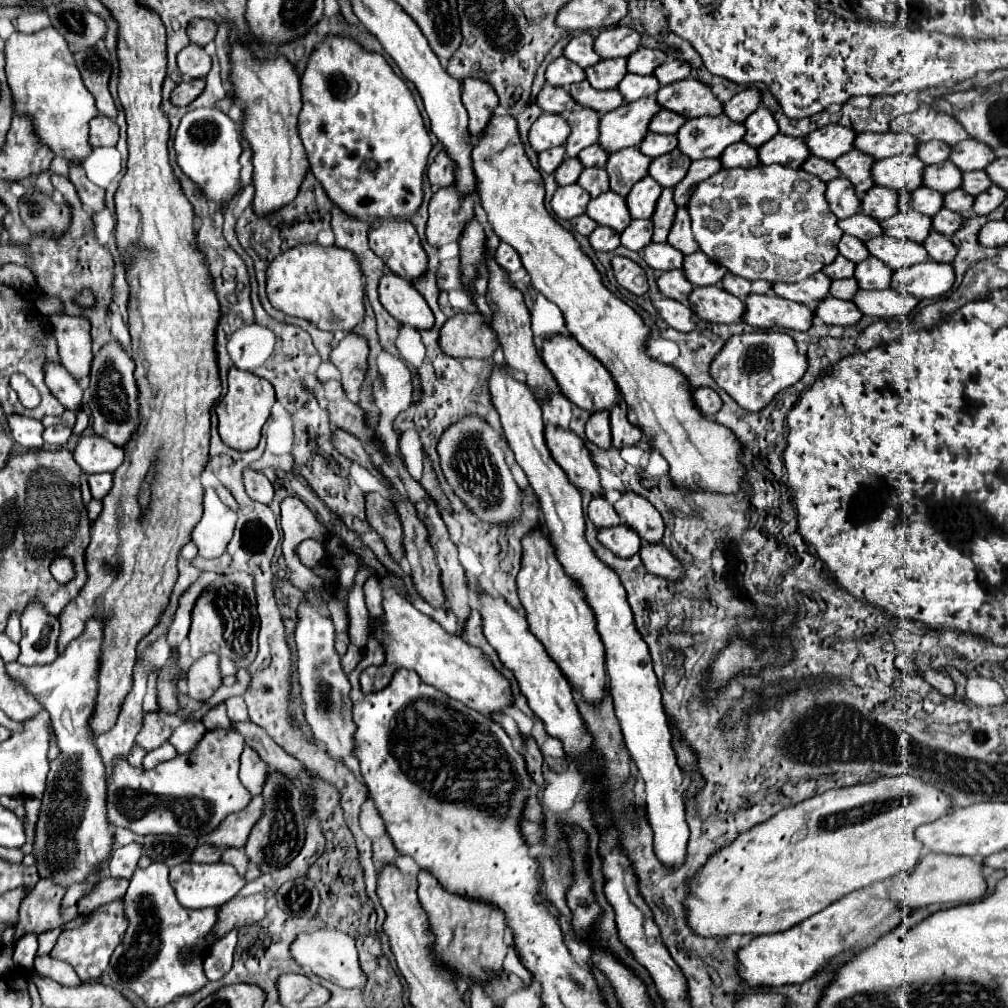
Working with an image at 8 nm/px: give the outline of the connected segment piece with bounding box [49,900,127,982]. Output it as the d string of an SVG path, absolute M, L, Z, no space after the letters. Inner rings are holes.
M117 900L117 902L111 902L111 904L95 910L89 916L89 922L85 926L69 930L69 932L61 932L61 936L57 938L49 956L69 962L83 982L95 980L105 972L105 968L109 964L109 958L111 958L115 946L121 942L125 930L127 930L127 920L123 916L123 902Z

